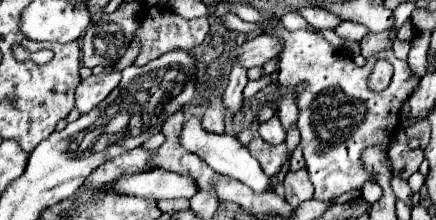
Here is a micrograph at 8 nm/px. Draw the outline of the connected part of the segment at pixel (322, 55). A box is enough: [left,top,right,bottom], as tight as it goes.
[276,22,418,200]

